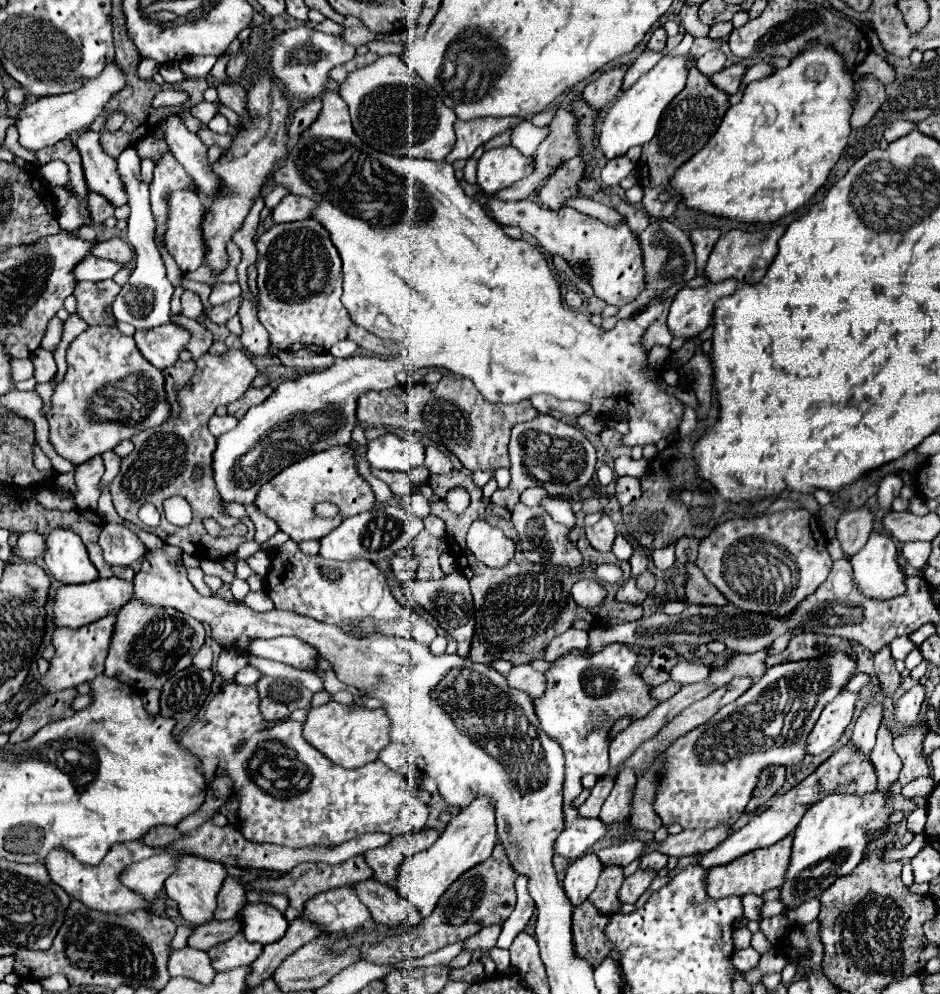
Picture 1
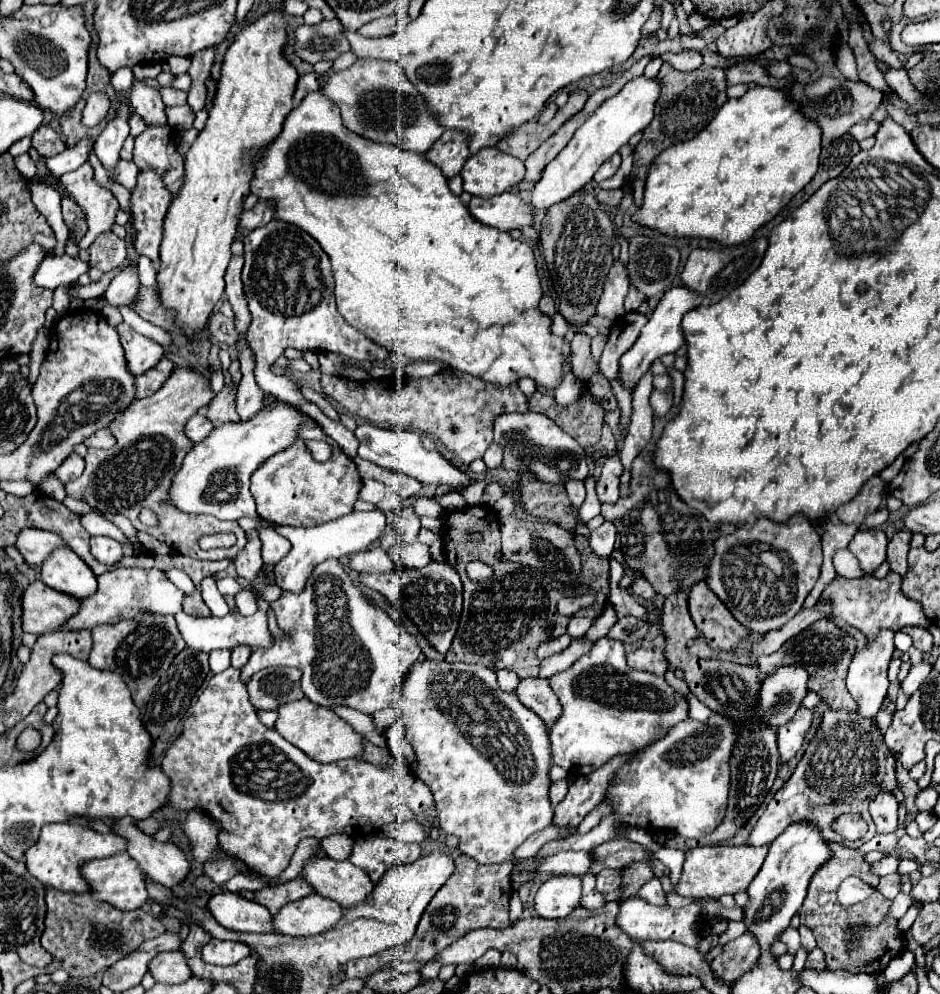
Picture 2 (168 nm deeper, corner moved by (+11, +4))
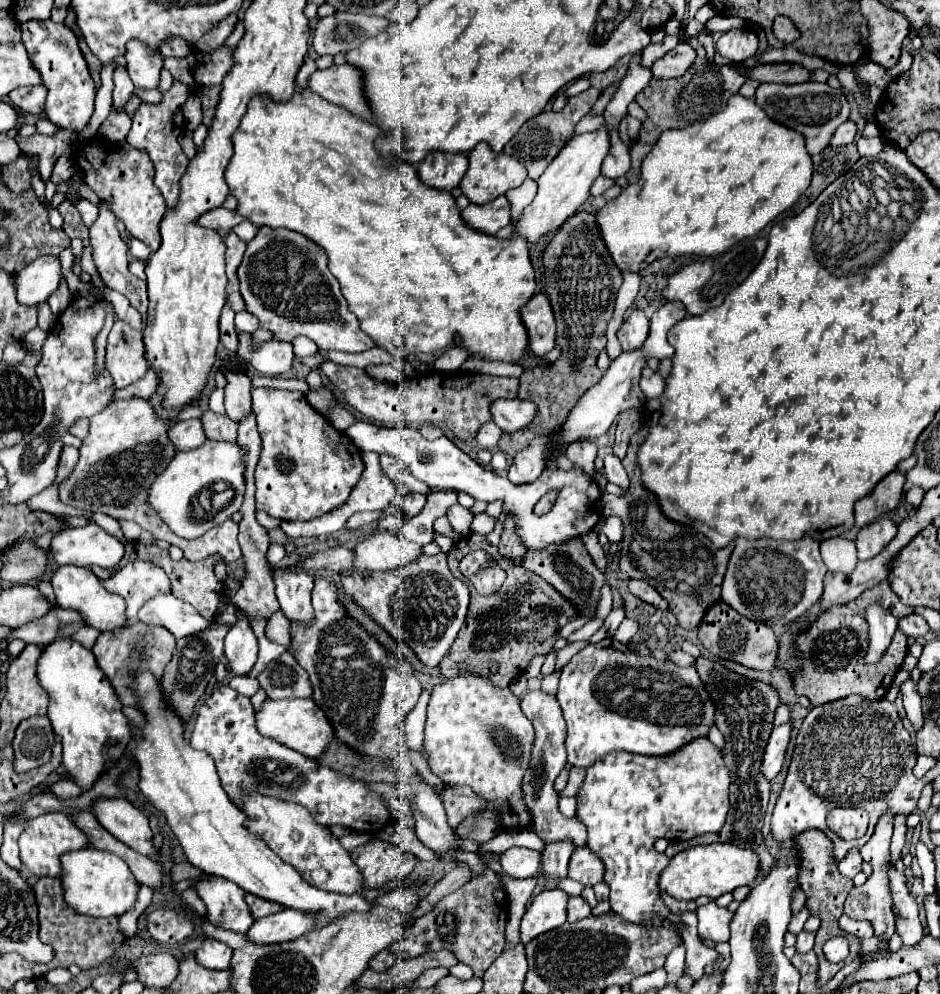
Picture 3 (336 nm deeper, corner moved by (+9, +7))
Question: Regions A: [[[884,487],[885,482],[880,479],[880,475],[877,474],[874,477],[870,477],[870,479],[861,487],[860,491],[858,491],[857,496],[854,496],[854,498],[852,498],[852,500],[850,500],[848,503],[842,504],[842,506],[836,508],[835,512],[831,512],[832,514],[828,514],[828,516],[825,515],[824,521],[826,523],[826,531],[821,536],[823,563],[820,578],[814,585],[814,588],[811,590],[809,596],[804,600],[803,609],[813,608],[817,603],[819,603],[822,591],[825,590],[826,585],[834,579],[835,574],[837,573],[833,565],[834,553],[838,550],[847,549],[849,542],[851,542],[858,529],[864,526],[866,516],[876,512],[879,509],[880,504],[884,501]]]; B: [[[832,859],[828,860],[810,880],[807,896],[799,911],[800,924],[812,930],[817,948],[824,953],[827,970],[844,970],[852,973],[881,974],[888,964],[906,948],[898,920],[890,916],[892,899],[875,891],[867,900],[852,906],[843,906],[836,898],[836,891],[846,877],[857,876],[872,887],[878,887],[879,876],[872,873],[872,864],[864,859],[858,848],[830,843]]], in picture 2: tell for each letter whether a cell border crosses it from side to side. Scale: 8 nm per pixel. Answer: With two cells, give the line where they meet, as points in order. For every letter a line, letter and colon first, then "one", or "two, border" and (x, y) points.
A: two, border (835, 512), (835, 515), (843, 523), (853, 524), (859, 528)
B: one

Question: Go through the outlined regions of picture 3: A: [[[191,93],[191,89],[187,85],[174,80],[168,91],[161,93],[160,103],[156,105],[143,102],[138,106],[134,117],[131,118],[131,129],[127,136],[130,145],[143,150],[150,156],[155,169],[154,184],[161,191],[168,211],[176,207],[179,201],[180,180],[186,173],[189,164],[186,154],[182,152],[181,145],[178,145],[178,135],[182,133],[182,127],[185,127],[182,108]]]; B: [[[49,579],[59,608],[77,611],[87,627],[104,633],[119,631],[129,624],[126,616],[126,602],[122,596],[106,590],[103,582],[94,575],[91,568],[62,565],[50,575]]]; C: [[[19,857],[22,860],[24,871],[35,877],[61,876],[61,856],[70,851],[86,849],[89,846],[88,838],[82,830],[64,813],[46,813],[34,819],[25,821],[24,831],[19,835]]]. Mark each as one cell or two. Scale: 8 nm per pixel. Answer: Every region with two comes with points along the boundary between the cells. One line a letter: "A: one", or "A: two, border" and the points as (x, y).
A: one
B: one
C: one

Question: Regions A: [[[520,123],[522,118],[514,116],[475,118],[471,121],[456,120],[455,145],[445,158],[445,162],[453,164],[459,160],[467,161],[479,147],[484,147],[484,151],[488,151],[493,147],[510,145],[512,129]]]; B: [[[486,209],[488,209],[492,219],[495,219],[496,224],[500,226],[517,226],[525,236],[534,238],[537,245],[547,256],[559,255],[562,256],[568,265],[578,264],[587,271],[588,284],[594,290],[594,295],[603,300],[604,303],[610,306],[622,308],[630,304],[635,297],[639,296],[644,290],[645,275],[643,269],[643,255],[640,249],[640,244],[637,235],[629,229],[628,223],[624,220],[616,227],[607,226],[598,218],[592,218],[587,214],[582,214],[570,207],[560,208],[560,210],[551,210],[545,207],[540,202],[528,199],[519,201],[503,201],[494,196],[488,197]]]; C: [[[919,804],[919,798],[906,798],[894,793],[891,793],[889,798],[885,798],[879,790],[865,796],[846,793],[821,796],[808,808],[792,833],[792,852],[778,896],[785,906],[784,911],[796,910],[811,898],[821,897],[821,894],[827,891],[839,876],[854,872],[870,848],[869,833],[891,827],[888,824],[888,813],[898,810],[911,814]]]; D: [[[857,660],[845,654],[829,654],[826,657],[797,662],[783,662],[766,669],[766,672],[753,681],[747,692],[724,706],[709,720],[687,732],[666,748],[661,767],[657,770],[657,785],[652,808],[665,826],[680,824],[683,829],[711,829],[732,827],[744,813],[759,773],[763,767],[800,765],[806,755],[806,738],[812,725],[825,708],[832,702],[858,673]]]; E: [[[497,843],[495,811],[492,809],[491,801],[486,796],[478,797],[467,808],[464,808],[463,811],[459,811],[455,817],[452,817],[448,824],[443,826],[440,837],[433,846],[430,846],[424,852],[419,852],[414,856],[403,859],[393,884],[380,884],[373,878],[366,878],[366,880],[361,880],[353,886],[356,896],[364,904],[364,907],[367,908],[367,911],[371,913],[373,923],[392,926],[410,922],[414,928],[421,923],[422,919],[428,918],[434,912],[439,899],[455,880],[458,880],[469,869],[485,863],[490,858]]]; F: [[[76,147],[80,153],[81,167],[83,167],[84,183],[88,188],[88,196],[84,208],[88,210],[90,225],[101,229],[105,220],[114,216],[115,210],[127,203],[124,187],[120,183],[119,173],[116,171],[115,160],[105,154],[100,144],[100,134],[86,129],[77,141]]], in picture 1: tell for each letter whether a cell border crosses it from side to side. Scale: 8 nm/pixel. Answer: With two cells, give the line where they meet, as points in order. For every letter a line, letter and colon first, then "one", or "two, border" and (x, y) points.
A: two, border (511, 129), (508, 128), (504, 132), (491, 137), (484, 146)
B: one
C: one
D: one
E: two, border (391, 885), (407, 902), (422, 918)
F: two, border (88, 193), (94, 191), (100, 194), (115, 209)

